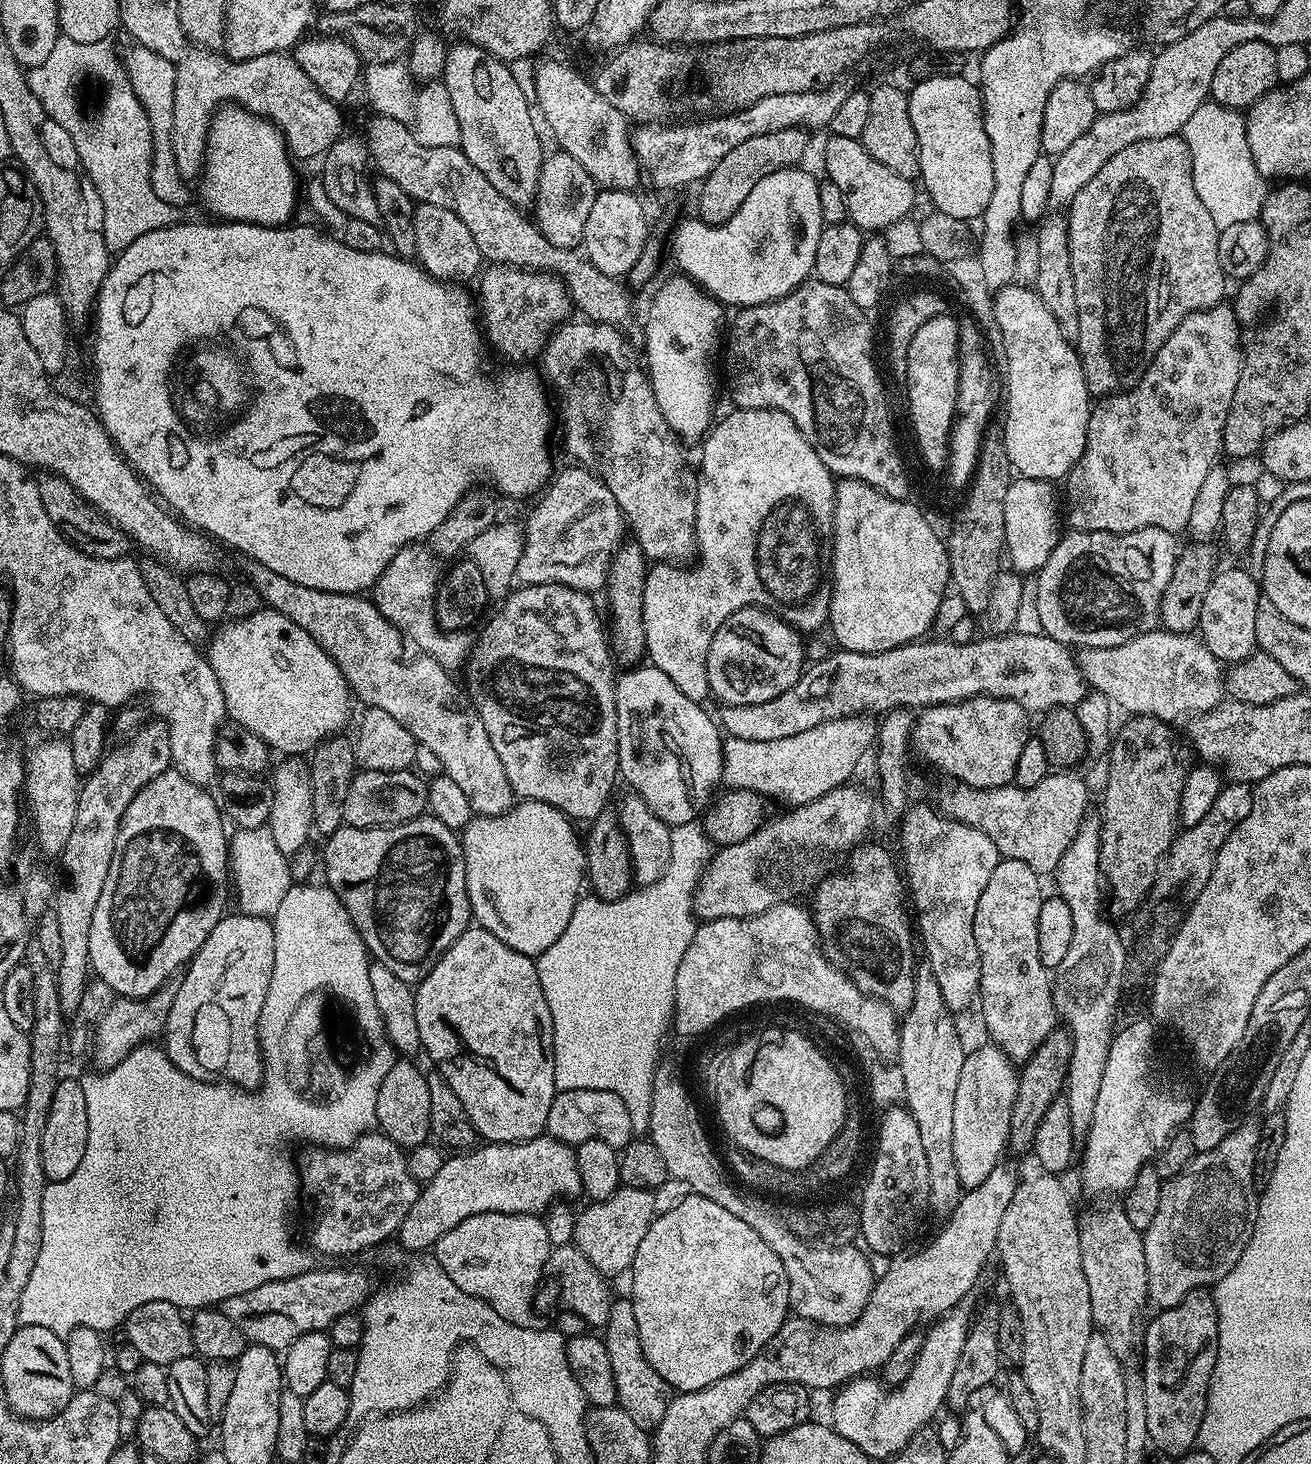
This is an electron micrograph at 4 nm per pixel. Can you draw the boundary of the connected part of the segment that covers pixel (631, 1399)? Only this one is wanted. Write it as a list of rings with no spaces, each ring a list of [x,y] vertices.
[[[618,1298],[613,1301],[610,1318],[602,1332],[602,1339],[606,1350],[610,1350],[610,1364],[614,1366],[617,1405],[626,1414],[630,1414],[638,1426],[655,1430],[666,1414],[674,1392],[664,1381],[662,1374],[658,1374],[658,1370],[654,1370],[654,1366],[650,1366],[650,1362],[646,1362],[642,1354],[642,1342],[638,1338],[638,1321],[634,1318],[631,1299]]]

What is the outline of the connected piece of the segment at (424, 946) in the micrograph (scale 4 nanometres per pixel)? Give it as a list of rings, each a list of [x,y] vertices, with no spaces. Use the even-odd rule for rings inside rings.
[[[425,814],[389,828],[355,828],[344,824],[323,843],[327,887],[344,904],[371,959],[394,970],[407,984],[419,984],[444,951],[473,923],[461,837],[438,822],[436,816]]]

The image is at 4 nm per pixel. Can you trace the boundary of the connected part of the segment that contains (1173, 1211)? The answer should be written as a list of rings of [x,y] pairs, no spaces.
[[[1245,1122],[1236,1128],[1214,1150],[1197,1152],[1196,1157],[1177,1176],[1171,1176],[1162,1186],[1162,1199],[1154,1222],[1143,1232],[1148,1298],[1157,1309],[1178,1306],[1186,1294],[1195,1288],[1214,1286],[1242,1258],[1256,1225],[1256,1211],[1260,1205],[1256,1179],[1256,1151],[1260,1141],[1260,1129],[1254,1123]]]

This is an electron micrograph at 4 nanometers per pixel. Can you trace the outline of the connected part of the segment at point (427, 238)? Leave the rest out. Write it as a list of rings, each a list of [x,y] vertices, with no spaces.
[[[417,203],[413,210],[412,220],[416,234],[416,258],[425,271],[436,279],[445,282],[452,278],[464,280],[473,278],[481,271],[484,259],[470,229],[458,215],[443,206]]]

